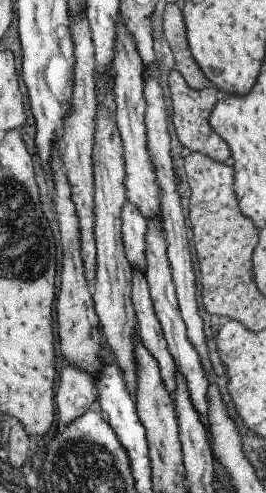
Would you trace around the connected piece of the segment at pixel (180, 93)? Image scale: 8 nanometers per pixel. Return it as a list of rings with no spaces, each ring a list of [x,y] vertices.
[[[176,69],[169,72],[168,94],[170,94],[170,122],[172,122],[178,142],[189,151],[196,151],[210,160],[219,163],[229,163],[230,153],[227,144],[210,128],[208,119],[212,107],[222,97],[222,92],[214,86],[204,87],[199,91],[191,89]]]

